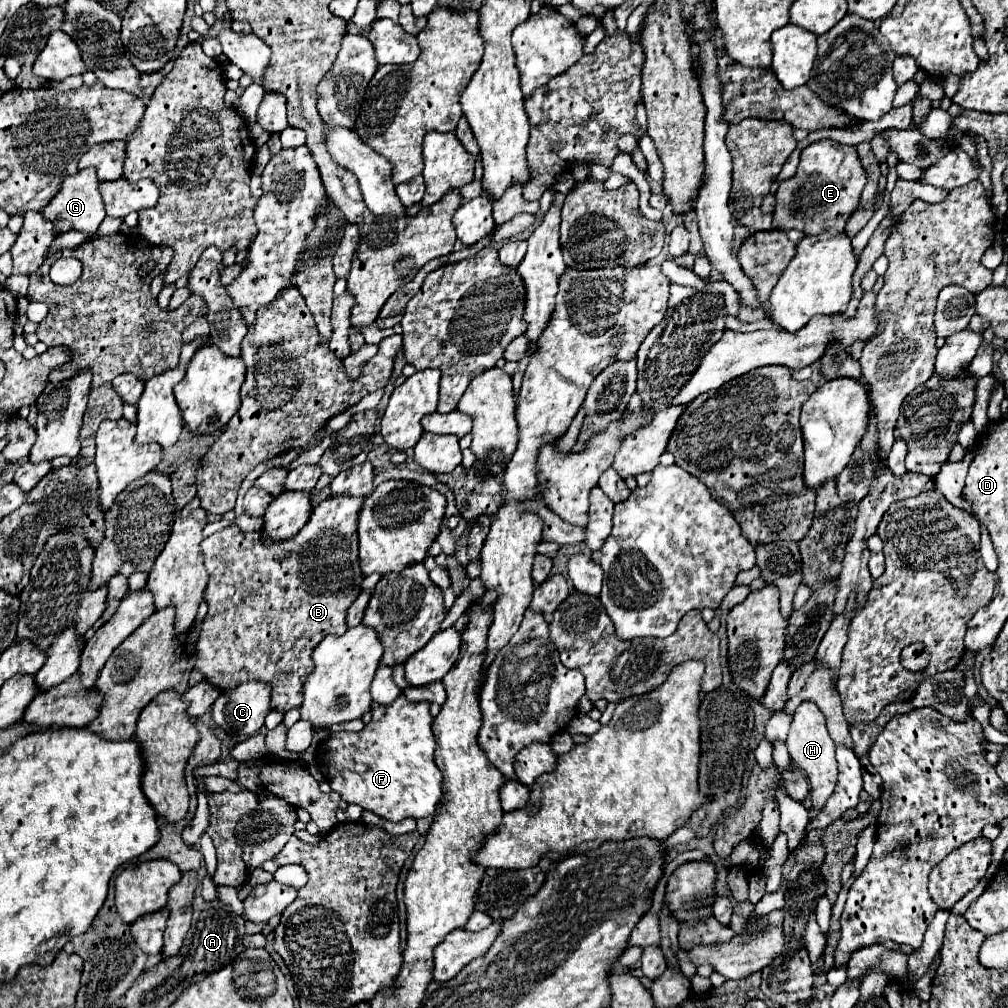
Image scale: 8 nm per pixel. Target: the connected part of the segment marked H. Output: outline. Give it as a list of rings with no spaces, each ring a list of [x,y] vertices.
[[[803,701],[797,707],[785,745],[787,745],[789,755],[791,755],[791,767],[795,767],[807,775],[807,781],[811,785],[811,789],[809,789],[811,813],[817,813],[827,803],[827,799],[831,797],[831,793],[835,789],[837,759],[835,759],[835,743],[833,743],[827,727],[825,727],[825,715],[821,713],[821,709],[815,703]]]

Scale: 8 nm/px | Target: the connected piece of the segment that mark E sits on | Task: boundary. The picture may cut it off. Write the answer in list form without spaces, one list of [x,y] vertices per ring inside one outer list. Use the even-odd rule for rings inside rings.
[[[831,139],[815,141],[801,151],[795,177],[783,181],[775,193],[777,205],[773,211],[773,227],[799,229],[805,235],[823,233],[827,229],[843,231],[847,219],[857,209],[865,183],[867,171],[853,145],[841,145]]]

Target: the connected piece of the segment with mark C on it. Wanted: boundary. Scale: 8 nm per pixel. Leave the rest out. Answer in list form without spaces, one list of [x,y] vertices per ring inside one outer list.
[[[249,681],[227,695],[219,695],[213,703],[215,723],[229,733],[255,735],[263,727],[265,715],[271,711],[269,693],[269,685]]]

